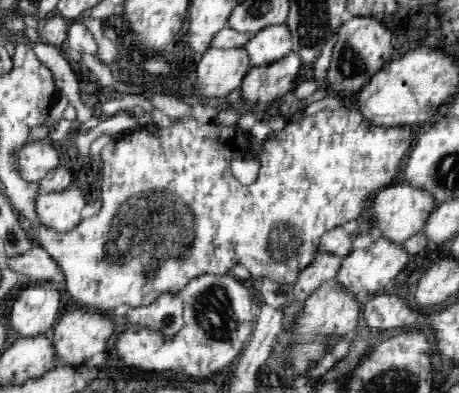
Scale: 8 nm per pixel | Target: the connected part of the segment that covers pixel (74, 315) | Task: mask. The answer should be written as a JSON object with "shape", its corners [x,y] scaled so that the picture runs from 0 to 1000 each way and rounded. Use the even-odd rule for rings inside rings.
{"shape":[[[166,789],[137,799],[118,824],[111,850],[120,921],[131,916],[135,926],[148,926],[144,934],[170,934],[211,896],[224,896],[235,865],[248,855],[248,819],[211,794]]]}

